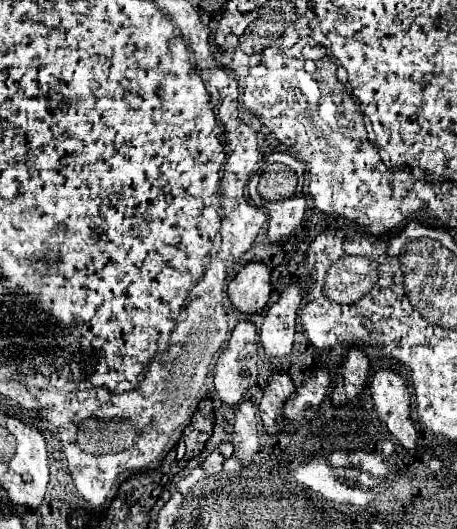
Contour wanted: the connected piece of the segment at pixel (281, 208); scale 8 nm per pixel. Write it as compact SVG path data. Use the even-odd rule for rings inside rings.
M293 195L293 199L285 199L281 203L265 203L261 209L269 211L269 241L279 243L301 223L305 213L305 195Z

